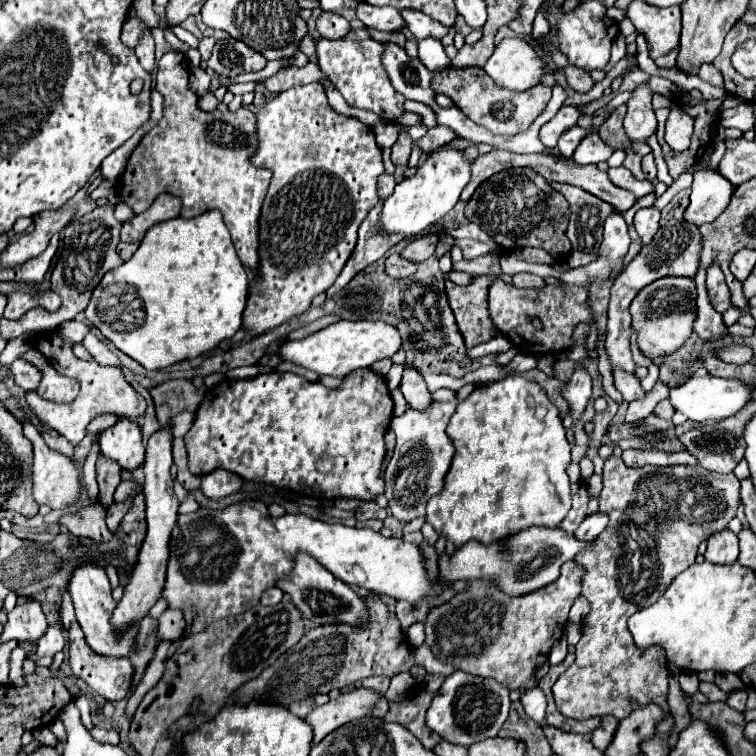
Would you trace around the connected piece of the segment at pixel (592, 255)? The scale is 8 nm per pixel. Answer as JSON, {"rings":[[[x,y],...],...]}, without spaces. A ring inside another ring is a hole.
{"rings":[[[550,182],[550,186],[552,186],[556,192],[560,192],[560,194],[568,200],[570,212],[572,212],[572,214],[570,214],[570,224],[568,224],[568,240],[570,240],[570,244],[572,244],[572,254],[570,254],[570,258],[568,258],[570,268],[578,268],[578,266],[586,266],[586,264],[594,262],[594,260],[598,258],[598,247],[603,237],[602,220],[606,220],[606,216],[608,216],[610,212],[614,212],[612,206],[606,204],[604,200],[592,196],[590,192],[586,192],[586,190],[578,188],[578,186],[572,186],[572,184]],[[596,220],[600,220],[597,226]],[[592,244],[595,244],[593,248]]]}

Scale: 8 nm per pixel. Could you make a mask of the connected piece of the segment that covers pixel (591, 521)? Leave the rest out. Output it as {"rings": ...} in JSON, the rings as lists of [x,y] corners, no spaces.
{"rings":[[[596,512],[592,516],[586,516],[586,520],[574,532],[574,538],[580,540],[580,542],[592,542],[602,532],[602,528],[606,528],[606,516],[602,516],[600,512]]]}

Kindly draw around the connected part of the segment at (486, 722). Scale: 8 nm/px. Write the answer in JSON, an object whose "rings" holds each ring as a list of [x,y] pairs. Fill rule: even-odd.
{"rings":[[[454,672],[444,680],[426,714],[426,724],[444,740],[470,746],[484,738],[494,738],[510,712],[510,690],[494,678],[480,678],[466,672]]]}

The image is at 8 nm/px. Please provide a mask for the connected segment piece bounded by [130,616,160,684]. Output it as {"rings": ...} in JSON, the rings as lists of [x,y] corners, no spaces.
{"rings":[[[144,616],[142,622],[140,622],[140,632],[138,632],[138,638],[136,638],[134,652],[130,654],[130,660],[134,660],[134,664],[138,668],[138,672],[134,674],[134,684],[138,684],[142,680],[144,670],[150,664],[150,660],[154,658],[154,650],[156,650],[158,644],[160,644],[158,620]]]}

